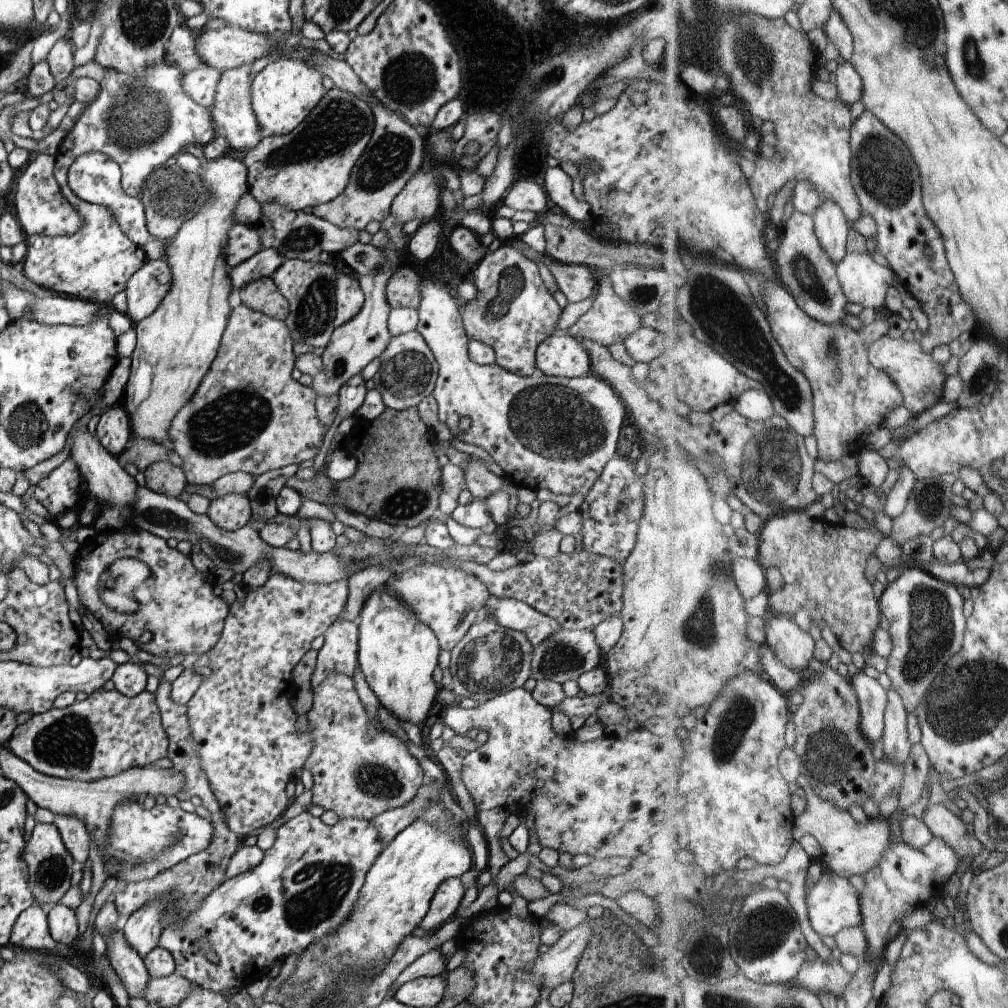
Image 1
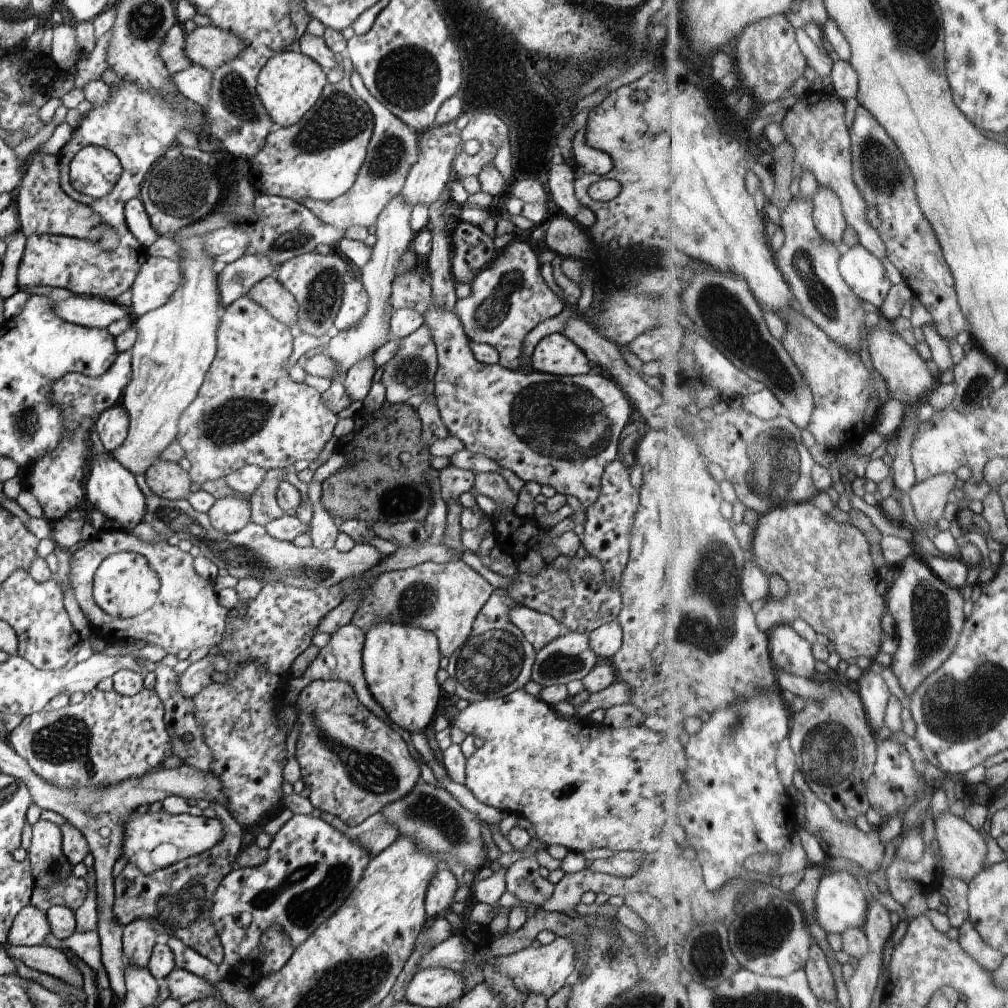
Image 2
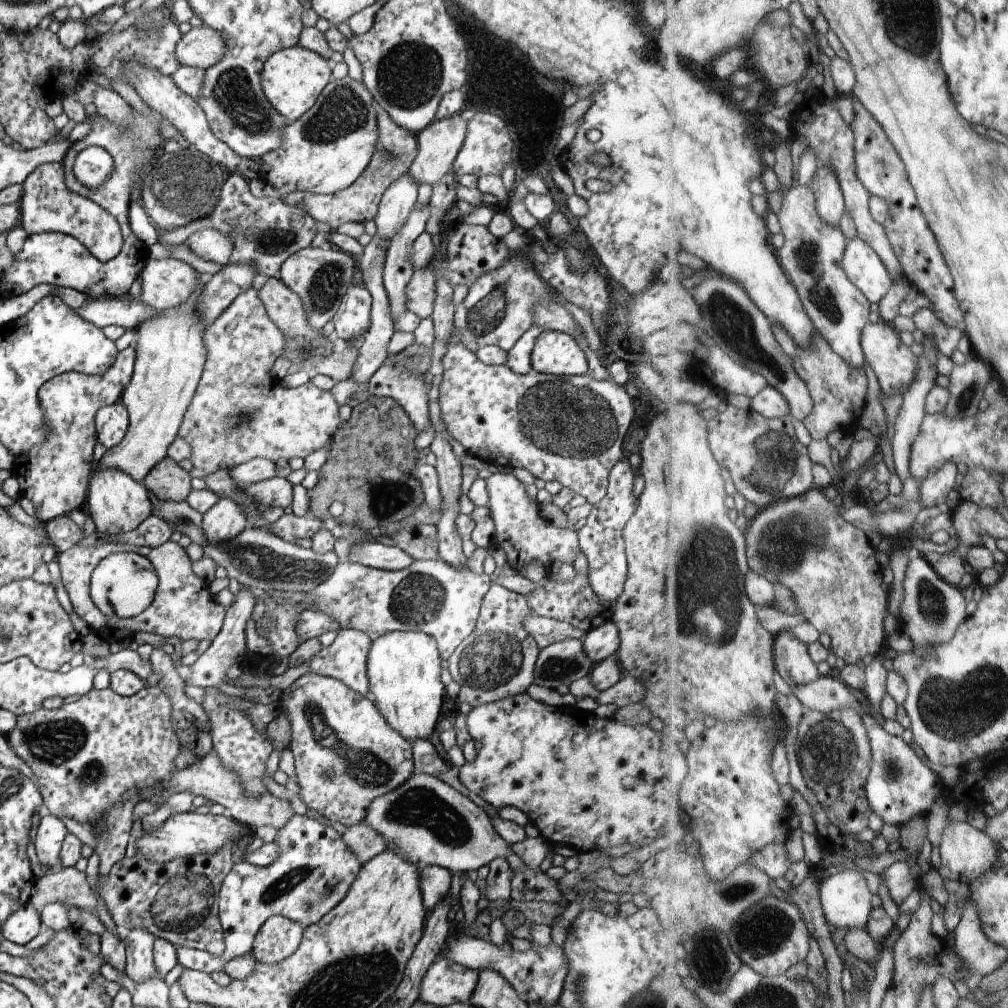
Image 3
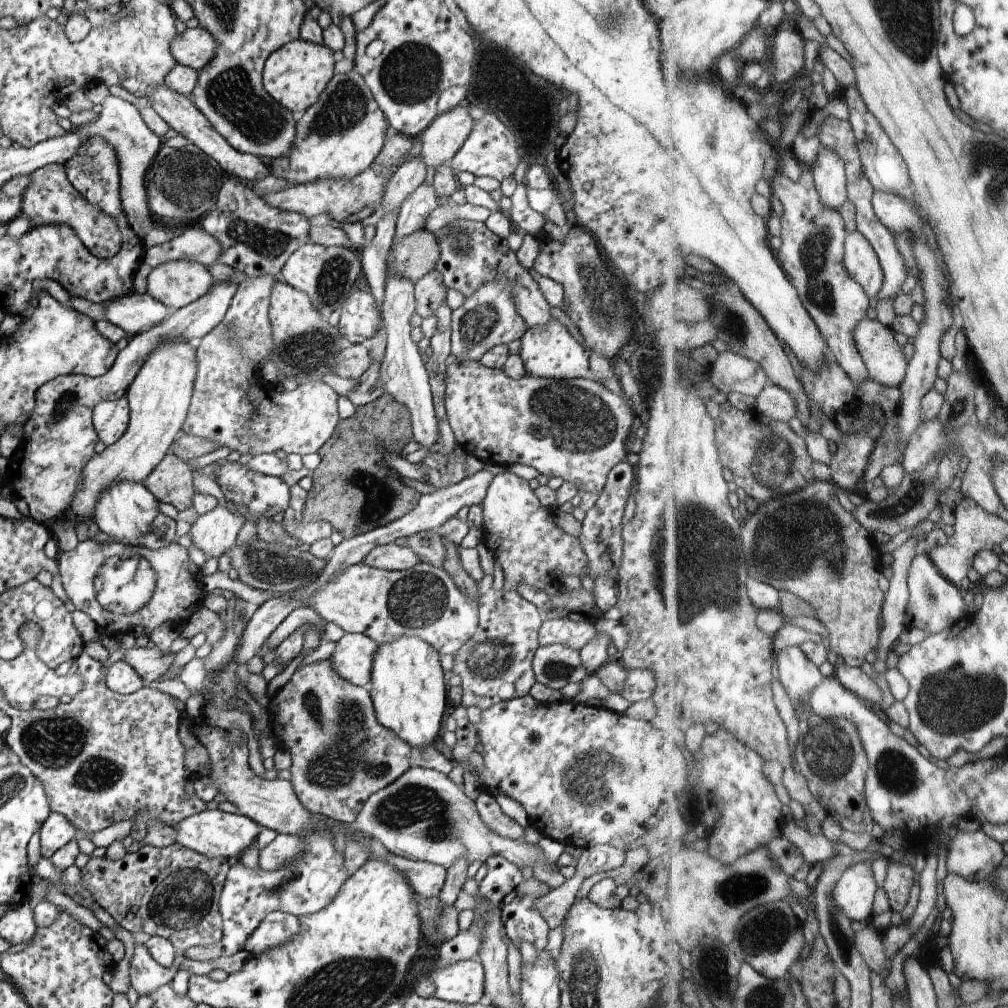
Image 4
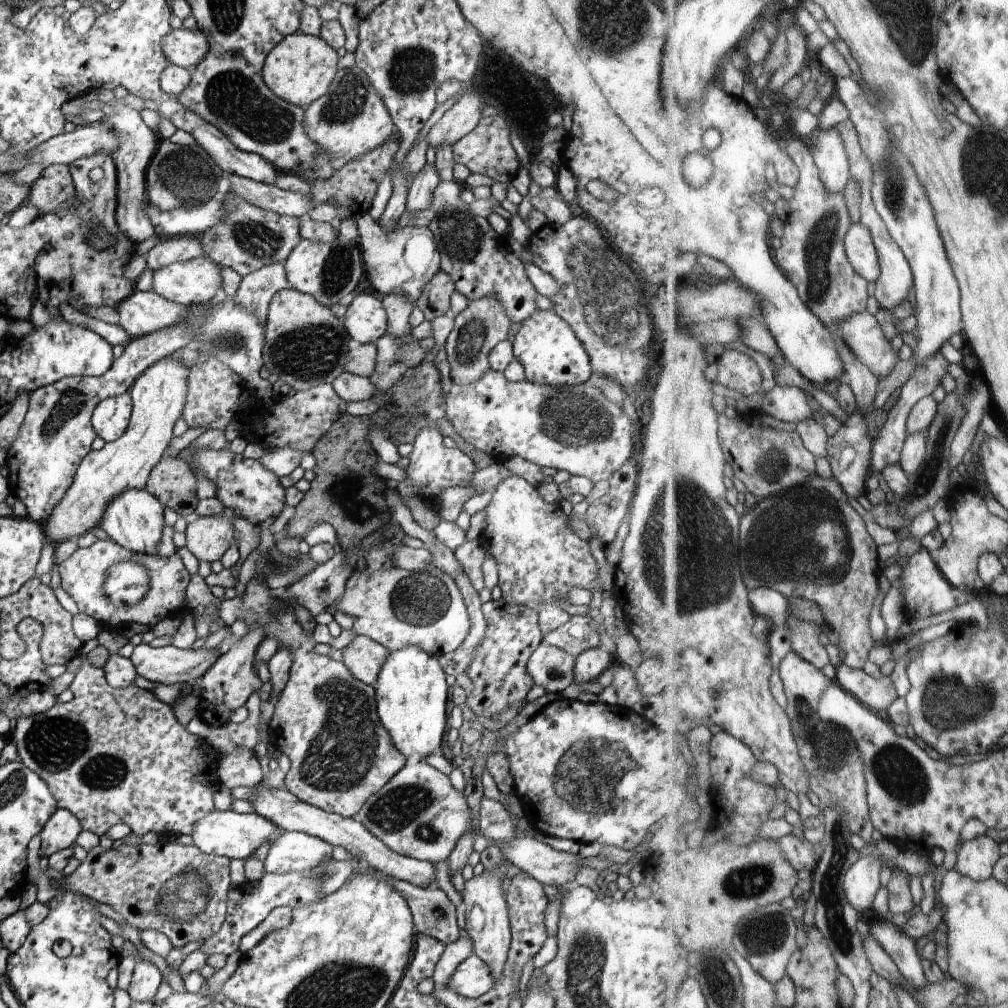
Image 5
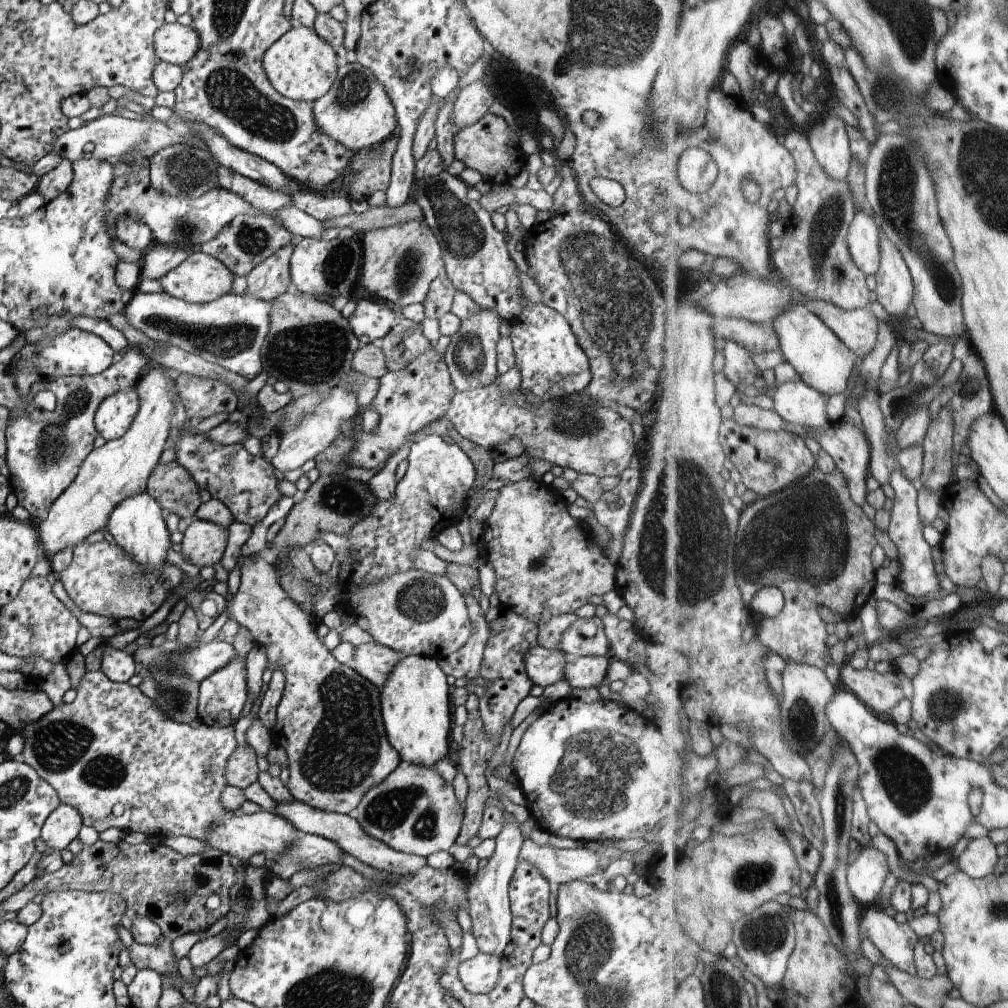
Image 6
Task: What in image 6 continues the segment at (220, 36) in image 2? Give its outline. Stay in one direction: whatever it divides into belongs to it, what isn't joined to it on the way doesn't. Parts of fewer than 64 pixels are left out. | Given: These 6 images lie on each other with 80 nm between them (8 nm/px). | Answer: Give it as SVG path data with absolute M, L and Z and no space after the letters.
M178 21L164 23L154 35L154 50L160 61L182 66L199 49L198 33L190 25Z

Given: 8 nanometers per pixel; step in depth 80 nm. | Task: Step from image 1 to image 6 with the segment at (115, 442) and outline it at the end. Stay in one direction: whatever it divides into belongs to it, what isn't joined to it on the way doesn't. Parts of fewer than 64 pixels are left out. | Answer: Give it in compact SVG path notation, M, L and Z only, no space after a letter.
M136 386L105 398L99 404L94 417L100 436L107 441L124 436L136 418L140 403Z

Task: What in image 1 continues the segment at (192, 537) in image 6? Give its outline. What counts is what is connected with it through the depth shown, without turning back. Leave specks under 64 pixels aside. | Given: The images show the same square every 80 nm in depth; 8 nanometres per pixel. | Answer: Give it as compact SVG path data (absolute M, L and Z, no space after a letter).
M228 493L211 500L207 515L218 528L235 531L251 523L252 511L247 495Z

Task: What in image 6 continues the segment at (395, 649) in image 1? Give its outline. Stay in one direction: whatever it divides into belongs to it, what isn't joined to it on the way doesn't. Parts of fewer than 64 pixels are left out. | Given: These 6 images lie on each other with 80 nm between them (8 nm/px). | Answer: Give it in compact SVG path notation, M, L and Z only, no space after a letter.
M404 655L381 688L381 711L389 743L402 761L430 767L448 757L450 697L446 674L436 659L422 655Z

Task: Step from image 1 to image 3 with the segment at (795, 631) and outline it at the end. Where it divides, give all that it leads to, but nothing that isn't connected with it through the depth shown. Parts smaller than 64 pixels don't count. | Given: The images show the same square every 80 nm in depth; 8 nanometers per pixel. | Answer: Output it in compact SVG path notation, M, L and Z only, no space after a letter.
M792 631L778 634L776 650L779 672L793 692L796 692L797 687L816 682L823 677L818 663L810 654L810 646L796 638Z

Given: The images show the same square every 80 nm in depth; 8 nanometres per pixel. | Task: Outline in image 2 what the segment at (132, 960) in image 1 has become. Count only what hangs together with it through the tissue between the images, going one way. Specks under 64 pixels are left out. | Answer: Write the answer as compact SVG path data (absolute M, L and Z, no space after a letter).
M127 961L124 964L125 985L133 988L134 1004L154 1006L159 994L157 978L148 969L132 967Z

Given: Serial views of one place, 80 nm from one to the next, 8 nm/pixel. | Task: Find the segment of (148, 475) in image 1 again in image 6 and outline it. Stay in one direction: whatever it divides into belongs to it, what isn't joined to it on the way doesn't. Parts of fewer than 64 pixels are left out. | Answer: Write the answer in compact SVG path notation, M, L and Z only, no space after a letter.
M176 460L159 463L150 475L147 492L154 497L166 514L177 514L180 518L192 517L201 505L200 488L191 474Z

